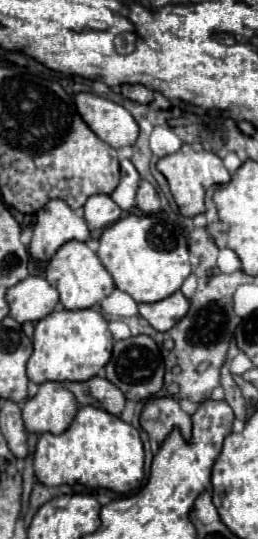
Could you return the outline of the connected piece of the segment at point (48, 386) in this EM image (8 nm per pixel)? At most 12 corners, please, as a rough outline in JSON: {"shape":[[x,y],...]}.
{"shape":[[43,382],[23,404],[25,430],[63,434],[75,396],[61,382]]}

